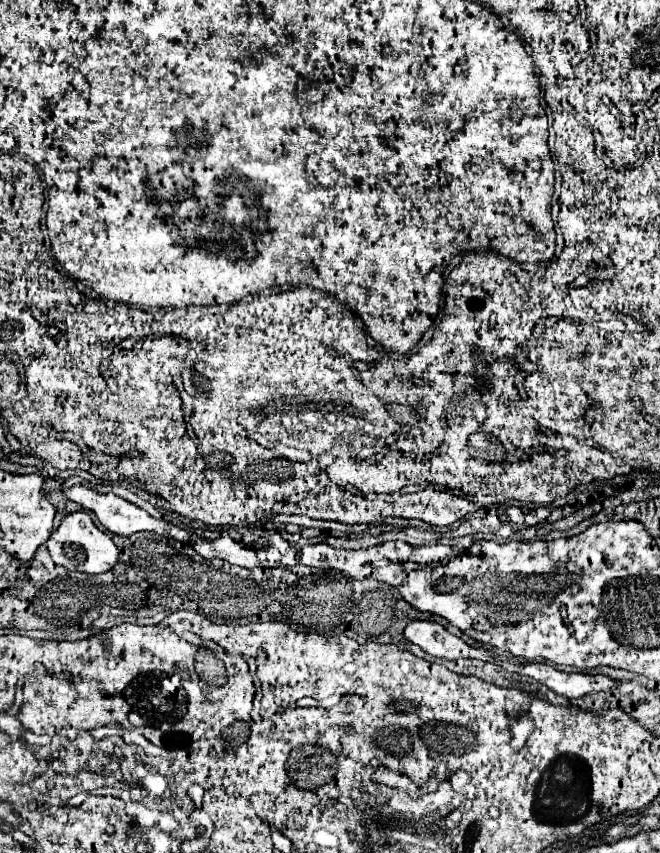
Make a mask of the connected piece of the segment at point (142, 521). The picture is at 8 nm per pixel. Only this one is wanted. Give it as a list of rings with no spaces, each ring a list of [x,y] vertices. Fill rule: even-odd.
[[[85,486],[67,488],[63,494],[81,508],[93,512],[109,532],[119,536],[131,536],[141,530],[155,530],[155,522],[159,522],[117,494],[99,494]]]

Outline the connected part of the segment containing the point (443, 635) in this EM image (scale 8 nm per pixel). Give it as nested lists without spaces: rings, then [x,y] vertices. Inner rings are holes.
[[[429,620],[409,622],[403,636],[405,640],[421,646],[427,654],[443,660],[449,660],[449,638],[457,638],[449,634],[441,624]]]

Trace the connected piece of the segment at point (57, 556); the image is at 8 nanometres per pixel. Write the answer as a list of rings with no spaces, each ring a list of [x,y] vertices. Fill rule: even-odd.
[[[73,512],[63,518],[61,526],[53,530],[51,540],[47,542],[47,550],[51,554],[51,560],[59,566],[65,566],[67,570],[77,570],[85,574],[103,574],[111,570],[117,564],[117,546],[113,540],[101,532],[87,512]]]

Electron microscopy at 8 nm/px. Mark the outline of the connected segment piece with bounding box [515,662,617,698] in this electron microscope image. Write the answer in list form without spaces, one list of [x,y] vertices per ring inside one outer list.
[[[519,664],[515,666],[517,672],[545,684],[547,688],[551,688],[555,694],[561,694],[565,698],[581,698],[589,692],[597,692],[597,690],[611,690],[617,686],[615,680],[607,678],[607,676],[599,676],[599,674],[567,674],[561,670],[555,670],[553,666],[547,664]]]

